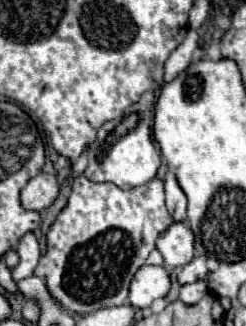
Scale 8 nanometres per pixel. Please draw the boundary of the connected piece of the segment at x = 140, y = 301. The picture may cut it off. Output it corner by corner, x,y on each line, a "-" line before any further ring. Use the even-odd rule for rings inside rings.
142,266
130,284
128,302
134,308
148,308
156,298
164,298
170,290
170,276
164,266

